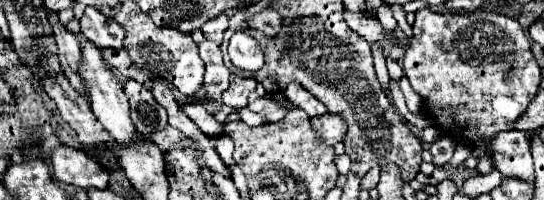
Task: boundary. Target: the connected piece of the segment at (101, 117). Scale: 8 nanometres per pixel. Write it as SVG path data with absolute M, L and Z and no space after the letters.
M85 41L83 47L81 47L81 55L83 55L83 67L81 67L81 77L85 79L85 85L87 85L87 91L91 95L91 111L93 115L97 117L97 121L119 141L119 143L139 143L139 139L147 139L143 137L131 117L129 117L129 103L127 103L127 97L123 93L123 83L109 71L109 67L103 63L101 59L101 51Z

